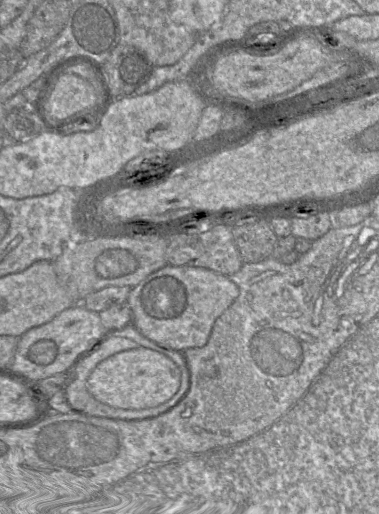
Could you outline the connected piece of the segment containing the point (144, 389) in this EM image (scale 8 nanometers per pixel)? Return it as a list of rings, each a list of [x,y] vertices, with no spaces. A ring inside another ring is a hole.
[[[137,347],[118,352],[101,361],[87,379],[87,390],[99,402],[121,409],[153,406],[172,394],[180,384],[180,371],[166,355]]]

